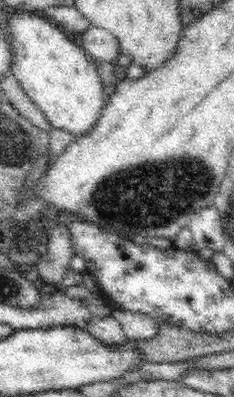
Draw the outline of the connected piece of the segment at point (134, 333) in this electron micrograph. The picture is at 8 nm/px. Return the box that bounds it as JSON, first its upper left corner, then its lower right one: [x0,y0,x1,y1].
[111,308,159,340]

